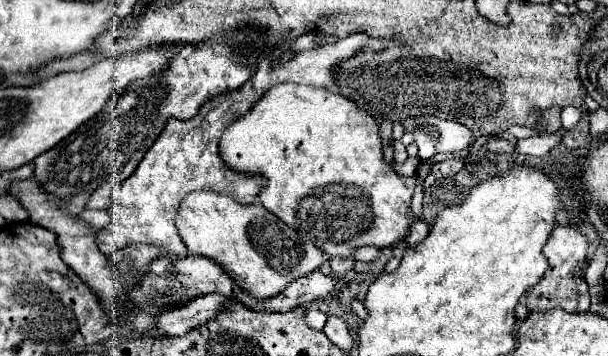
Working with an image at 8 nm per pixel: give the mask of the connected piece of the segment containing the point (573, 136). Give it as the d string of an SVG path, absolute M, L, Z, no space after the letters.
M587 111L583 113L581 121L563 135L563 145L565 145L569 151L589 145L589 113L587 113Z

